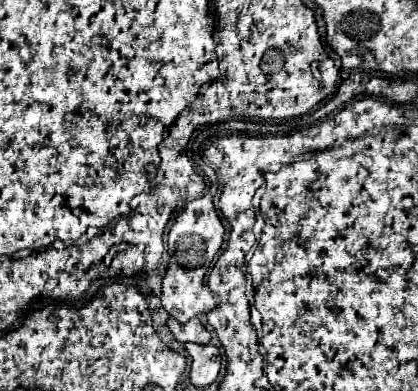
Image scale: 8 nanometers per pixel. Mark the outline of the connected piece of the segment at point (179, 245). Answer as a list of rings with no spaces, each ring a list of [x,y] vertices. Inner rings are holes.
[[[206,193],[194,201],[184,203],[182,211],[178,213],[170,233],[168,233],[168,249],[170,261],[166,275],[162,279],[162,307],[168,311],[172,319],[178,323],[186,323],[192,317],[200,317],[214,309],[216,299],[204,285],[204,275],[212,265],[216,253],[224,243],[224,227],[220,217],[212,205],[212,195]]]

